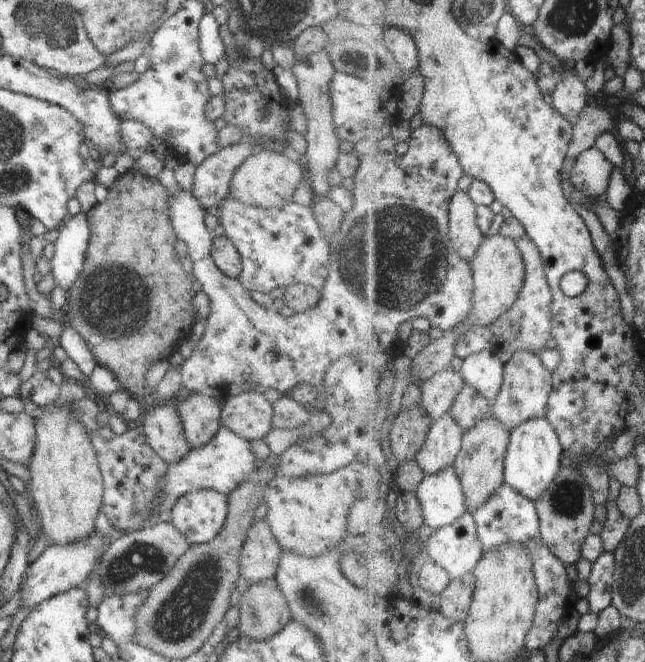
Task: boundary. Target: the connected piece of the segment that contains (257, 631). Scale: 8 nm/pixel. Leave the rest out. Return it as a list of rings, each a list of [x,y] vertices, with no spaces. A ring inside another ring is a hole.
[[[274,578],[252,583],[239,600],[238,630],[244,638],[268,640],[291,620],[288,604]]]

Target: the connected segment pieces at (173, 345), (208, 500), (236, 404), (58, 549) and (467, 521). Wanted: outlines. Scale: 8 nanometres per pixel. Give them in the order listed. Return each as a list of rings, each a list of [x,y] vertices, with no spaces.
[[[134,170],[126,171],[118,176],[116,182],[108,189],[106,200],[102,202],[102,204],[98,203],[87,212],[90,242],[88,242],[86,260],[84,260],[84,266],[82,266],[80,276],[74,280],[74,284],[67,290],[65,313],[67,314],[66,319],[70,322],[70,326],[78,332],[78,335],[82,336],[82,340],[86,342],[86,346],[88,346],[88,350],[92,352],[94,360],[96,360],[100,366],[108,368],[108,370],[116,376],[118,386],[140,401],[146,400],[150,394],[155,397],[155,389],[146,383],[146,372],[148,372],[148,368],[158,362],[158,360],[164,360],[170,357],[183,342],[188,341],[188,337],[192,333],[192,327],[199,317],[198,315],[196,317],[194,316],[194,306],[192,306],[192,298],[194,298],[194,294],[196,294],[196,291],[192,288],[193,278],[182,269],[182,265],[180,264],[181,258],[176,254],[176,250],[174,249],[174,243],[178,238],[176,234],[174,234],[174,228],[172,228],[172,222],[170,220],[169,202],[170,193],[156,178],[146,178],[146,176]]]
[[[200,489],[184,494],[169,514],[176,530],[192,545],[210,542],[227,517],[227,495]]]
[[[256,392],[229,393],[221,405],[221,424],[244,440],[264,438],[272,429],[273,404]]]
[[[97,528],[94,530],[94,534],[88,534],[88,536],[90,536],[88,540],[66,544],[66,546],[50,545],[33,563],[29,563],[25,570],[24,584],[20,590],[19,608],[32,609],[56,594],[84,586],[85,580],[91,575],[97,560],[100,559],[104,543]]]
[[[469,511],[454,524],[434,531],[427,546],[431,558],[448,570],[452,580],[474,573],[485,554],[476,517]]]

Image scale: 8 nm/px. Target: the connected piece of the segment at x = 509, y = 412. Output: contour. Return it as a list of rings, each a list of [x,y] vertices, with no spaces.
[[[522,350],[522,352],[518,352],[518,354],[514,354],[514,358],[510,360],[506,364],[506,378],[504,381],[503,389],[500,391],[499,397],[496,399],[496,402],[493,406],[493,409],[491,411],[491,414],[493,416],[496,416],[496,420],[500,420],[508,430],[511,432],[514,430],[514,428],[518,428],[518,426],[524,424],[524,422],[528,422],[528,420],[532,420],[532,418],[547,418],[548,417],[548,406],[550,405],[550,398],[552,394],[552,390],[554,390],[554,373],[553,371],[549,370],[544,366],[544,362],[542,362],[542,358],[540,357],[542,352],[538,354],[538,352],[530,352],[530,350]]]

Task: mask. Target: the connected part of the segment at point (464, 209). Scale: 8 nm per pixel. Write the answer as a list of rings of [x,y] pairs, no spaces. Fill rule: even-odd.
[[[459,191],[451,202],[450,237],[460,258],[472,262],[486,240],[477,217],[478,206],[469,192]]]

